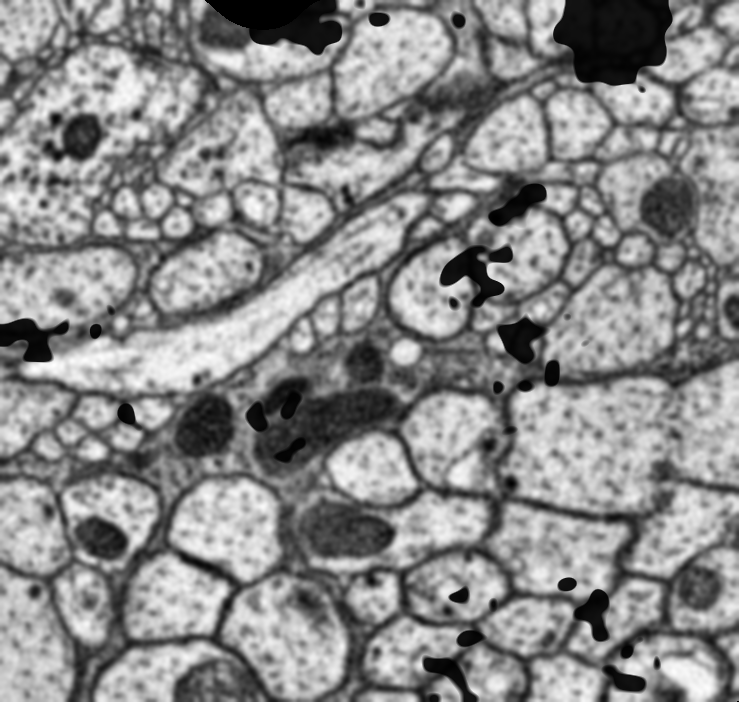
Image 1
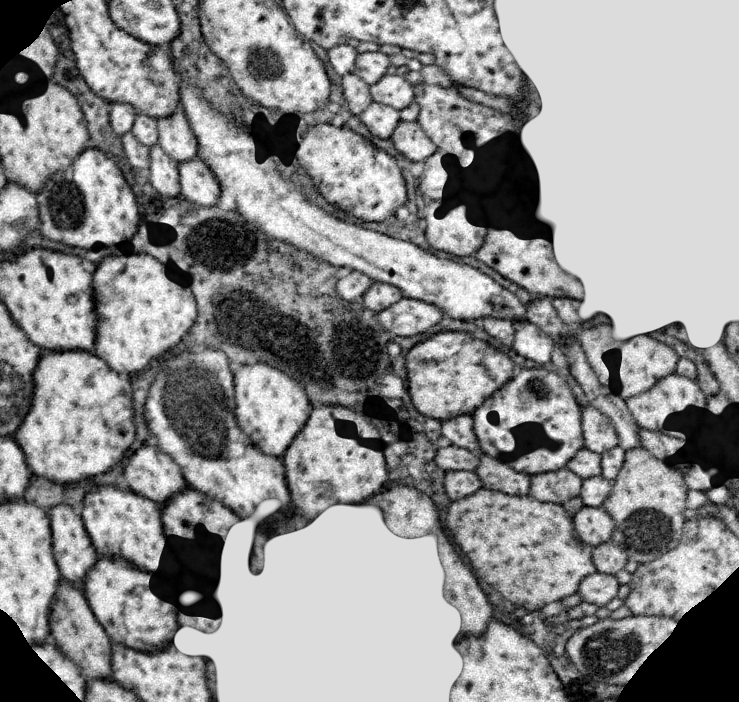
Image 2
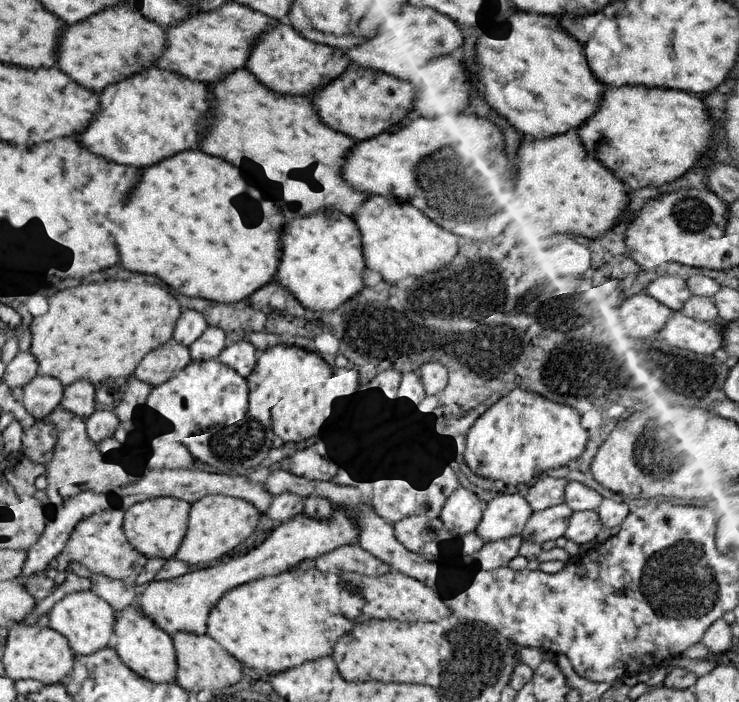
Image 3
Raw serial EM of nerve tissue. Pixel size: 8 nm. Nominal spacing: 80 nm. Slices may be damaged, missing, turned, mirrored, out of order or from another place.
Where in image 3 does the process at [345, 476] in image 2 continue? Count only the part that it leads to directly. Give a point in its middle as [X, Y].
[323, 262]

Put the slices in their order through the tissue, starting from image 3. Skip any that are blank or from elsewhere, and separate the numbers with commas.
3, 2, 1

